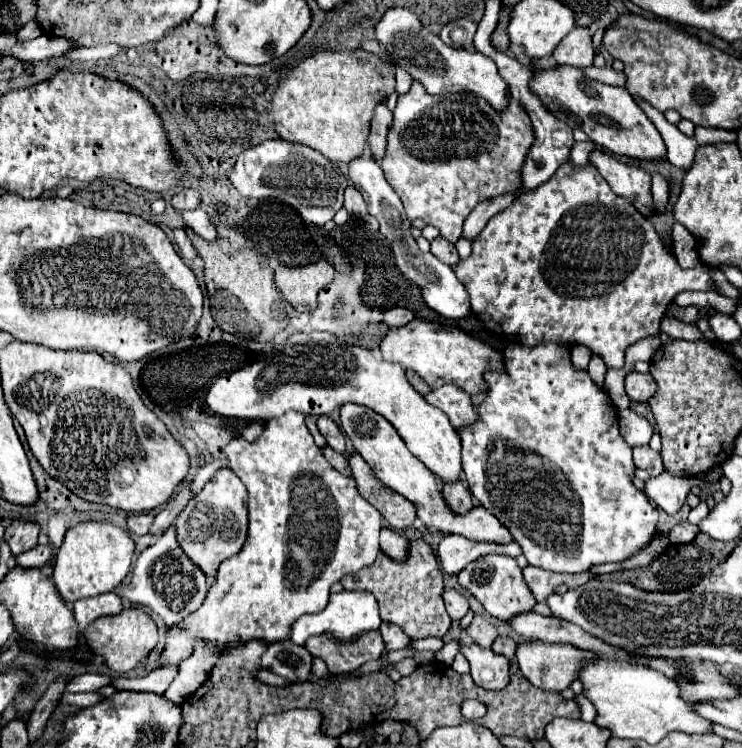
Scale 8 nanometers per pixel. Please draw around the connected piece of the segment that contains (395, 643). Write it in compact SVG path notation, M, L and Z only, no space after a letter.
M383 622L381 624L381 636L385 640L385 648L387 650L399 650L399 648L407 648L409 646L409 638L401 632L401 628L397 628L395 624L389 624L389 622Z

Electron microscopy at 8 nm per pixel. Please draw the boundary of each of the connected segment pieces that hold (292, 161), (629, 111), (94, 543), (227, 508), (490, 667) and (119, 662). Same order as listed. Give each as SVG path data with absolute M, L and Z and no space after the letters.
M265 140L259 146L243 150L235 168L229 172L229 180L247 198L277 198L293 206L307 224L323 226L333 220L335 212L343 206L343 190L349 180L335 162L321 152L293 144L287 140Z
M555 66L537 72L531 80L531 88L537 92L537 96L541 96L549 112L571 128L579 126L603 150L635 160L665 160L667 148L659 130L643 114L625 88L589 80L579 68L573 66Z
M81 522L73 526L65 542L55 554L55 564L53 564L53 582L57 586L57 592L65 602L75 602L79 598L87 596L97 596L115 590L125 576L129 574L131 568L131 558L133 558L135 544L131 536L107 522Z
M229 468L217 470L217 474L205 484L201 494L193 498L177 518L177 540L185 554L203 568L209 578L215 578L219 564L237 554L247 538L247 488Z
M475 642L463 646L463 654L471 664L473 680L485 690L501 690L509 684L509 660L495 654L491 648L481 648Z
M131 608L131 610L123 610L121 616L105 616L101 620L95 620L85 628L83 636L91 646L91 650L105 658L105 664L109 670L125 674L133 670L143 658L147 658L147 654L155 648L157 626L143 610Z

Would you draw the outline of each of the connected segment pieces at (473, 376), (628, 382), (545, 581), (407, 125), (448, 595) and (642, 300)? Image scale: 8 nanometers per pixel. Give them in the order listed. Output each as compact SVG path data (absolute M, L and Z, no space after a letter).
M415 318L397 330L391 328L381 342L381 352L387 362L397 362L407 370L417 372L431 388L441 388L443 384L457 384L471 394L487 392L487 382L483 378L485 372L501 372L505 368L503 354L493 350L485 342L465 334L459 328L443 326L439 322L429 322L421 318Z
M633 370L625 378L625 392L631 400L647 402L657 392L657 382L653 380L651 374L639 374Z
M527 566L523 570L525 582L529 586L529 590L533 592L537 602L547 602L547 598L553 594L555 586L565 584L567 588L575 588L585 584L589 578L595 578L596 575L590 572L579 572L579 574L559 574L559 572L549 572L549 570L541 570L535 566Z
M413 82L407 94L401 94L393 112L393 124L387 136L387 154L381 160L385 180L401 198L407 218L423 218L425 224L439 228L441 236L449 242L461 238L461 224L465 216L483 200L517 192L521 188L521 168L533 144L533 124L523 112L521 102L509 96L507 108L497 112L475 94L437 94L431 96L421 82Z
M455 590L443 592L443 600L445 600L445 606L447 606L451 620L461 620L469 610L469 602Z
M565 160L565 164L561 164L561 168L557 168L553 178L549 178L545 184L541 184L529 192L519 194L517 200L511 202L511 206L507 206L503 212L497 212L487 222L483 232L473 240L471 256L457 264L455 274L465 284L465 290L469 294L469 302L471 302L471 310L485 324L485 328L489 328L491 332L501 334L507 340L513 340L513 342L523 344L523 346L537 346L539 342L555 342L563 348L571 348L575 344L581 344L581 346L589 348L591 354L599 356L607 368L623 368L625 366L625 350L629 346L633 346L635 342L639 342L647 336L659 334L661 318L665 316L667 306L673 302L673 298L679 292L683 292L683 290L703 290L703 292L713 290L713 292L717 292L717 286L715 286L713 278L709 276L707 266L699 264L695 268L683 270L679 266L679 262L675 260L675 256L669 254L667 248L663 246L663 242L661 242L659 234L655 232L649 218L645 218L641 212L637 212L629 200L615 196L611 186L605 182L605 178L597 172L597 168L591 162L587 162L585 166L575 166L571 160Z

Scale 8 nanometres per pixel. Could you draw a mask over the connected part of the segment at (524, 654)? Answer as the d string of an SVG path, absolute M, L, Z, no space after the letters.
M527 642L527 644L521 644L517 646L517 654L515 654L515 660L519 662L521 666L521 672L523 676L537 688L541 690L565 690L571 686L573 680L577 680L581 668L589 662L597 662L601 660L601 656L593 654L591 650L581 650L581 648L575 648L571 644L541 644L541 642Z

